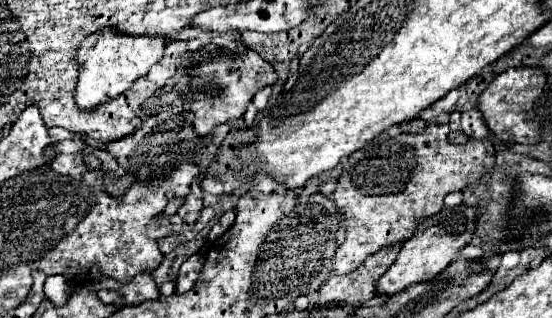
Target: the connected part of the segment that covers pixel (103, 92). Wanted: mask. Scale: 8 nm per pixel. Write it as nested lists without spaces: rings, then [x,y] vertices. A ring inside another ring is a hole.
[[[105,28],[87,38],[77,50],[79,80],[75,88],[75,102],[81,110],[93,110],[101,104],[123,94],[137,78],[145,76],[153,64],[157,64],[165,52],[167,38],[163,36],[129,36],[115,28]]]

